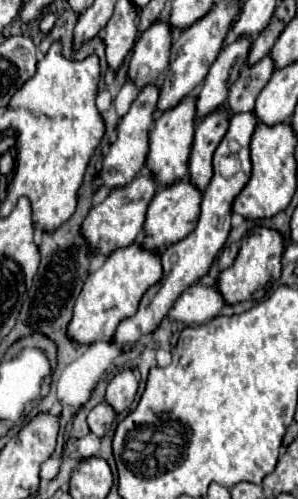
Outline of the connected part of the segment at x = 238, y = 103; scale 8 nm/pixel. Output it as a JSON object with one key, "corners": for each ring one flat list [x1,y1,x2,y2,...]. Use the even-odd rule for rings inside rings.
{"corners":[[266,54,260,62,252,66,244,66,238,80,230,88,228,112,236,114,254,110,254,100,258,98,260,90,268,84,272,72,274,72,274,60,270,54]]}

